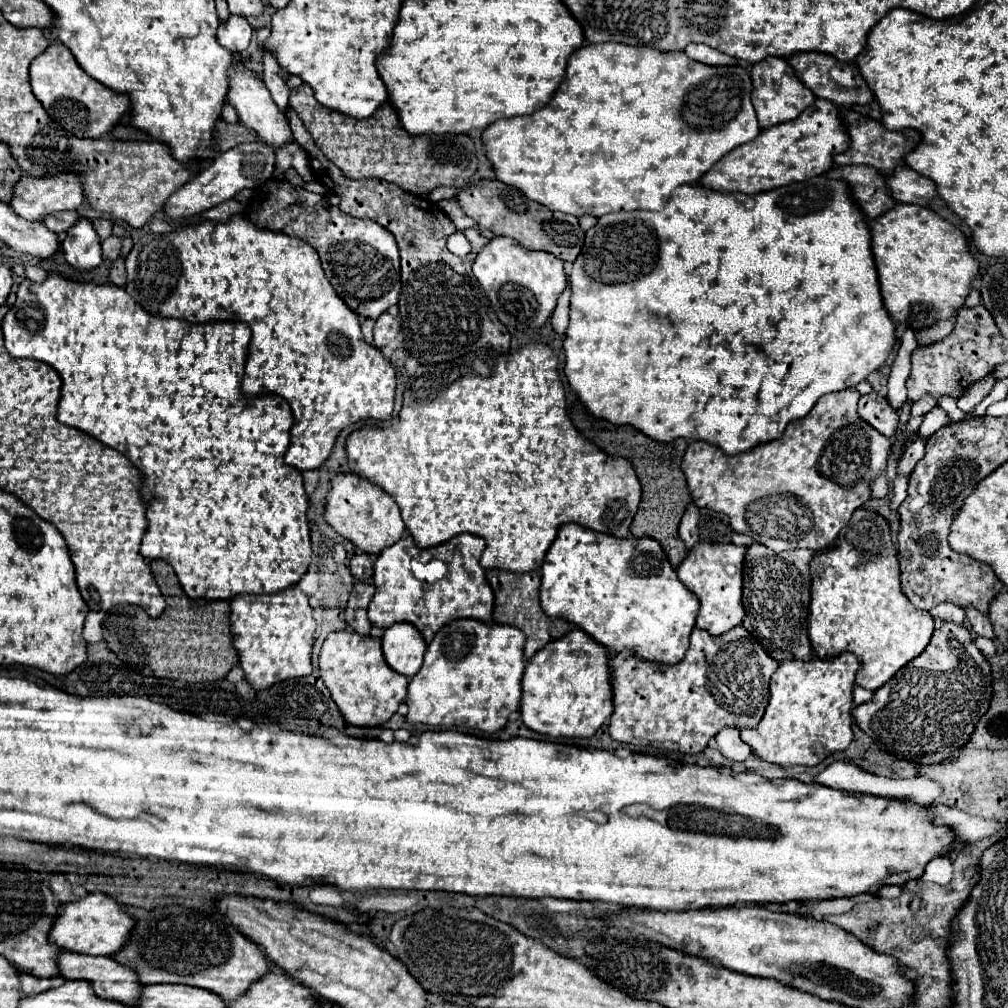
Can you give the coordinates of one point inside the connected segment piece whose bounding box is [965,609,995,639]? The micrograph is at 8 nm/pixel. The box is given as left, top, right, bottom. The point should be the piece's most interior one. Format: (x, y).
(981, 626)

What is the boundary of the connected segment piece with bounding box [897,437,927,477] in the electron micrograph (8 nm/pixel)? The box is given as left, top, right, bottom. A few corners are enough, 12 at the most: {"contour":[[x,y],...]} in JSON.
{"contour":[[915,439],[897,463],[897,475],[909,477],[925,455],[925,441]]}

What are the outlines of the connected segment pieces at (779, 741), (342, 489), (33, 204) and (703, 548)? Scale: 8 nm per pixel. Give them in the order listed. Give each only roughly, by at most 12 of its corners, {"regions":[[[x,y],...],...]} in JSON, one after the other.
{"regions":[[[783,661],[741,739],[759,759],[813,767],[853,741],[859,661]],[[353,473],[337,475],[325,521],[363,553],[405,533],[397,503]],[[23,175],[9,207],[43,221],[83,203],[79,175]],[[697,543],[677,569],[697,627],[741,625],[747,547]]]}

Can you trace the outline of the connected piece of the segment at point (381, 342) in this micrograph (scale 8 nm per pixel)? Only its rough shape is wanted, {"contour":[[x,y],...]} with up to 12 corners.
{"contour":[[389,313],[375,321],[373,345],[379,349],[397,337],[399,321]]}

